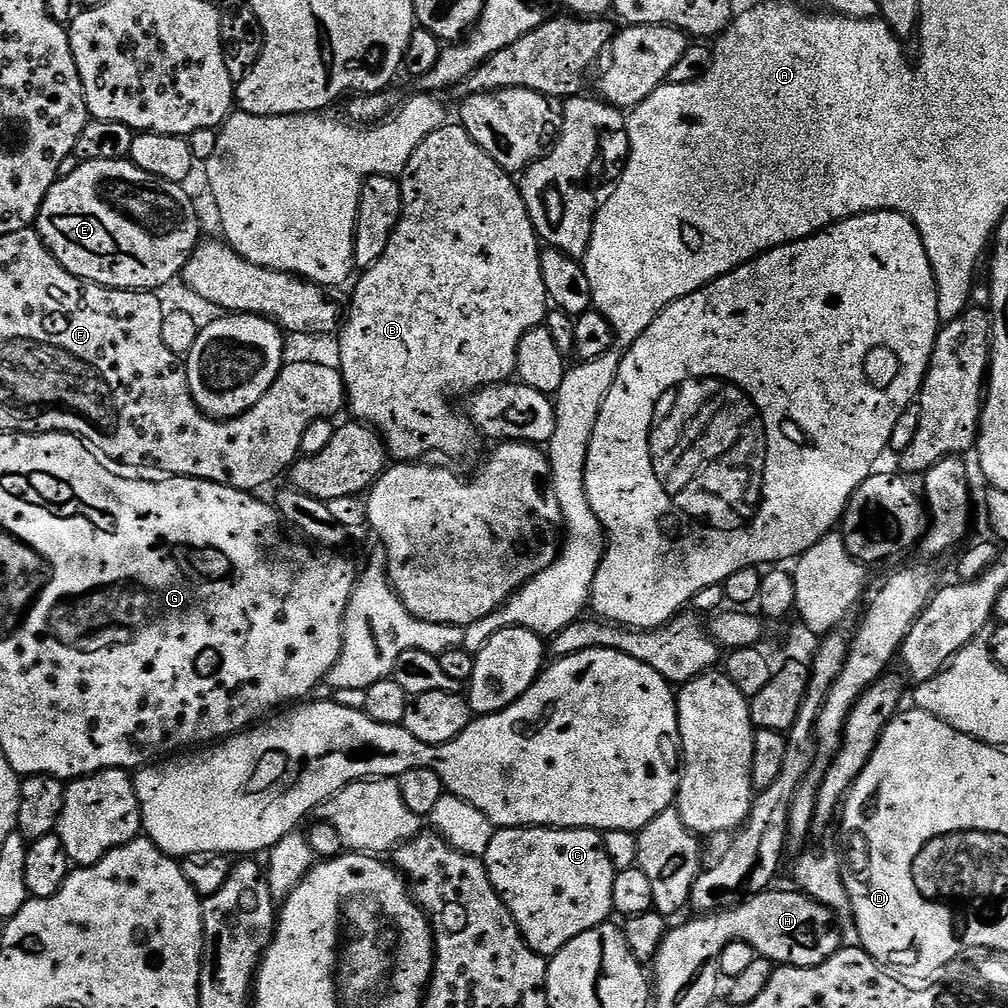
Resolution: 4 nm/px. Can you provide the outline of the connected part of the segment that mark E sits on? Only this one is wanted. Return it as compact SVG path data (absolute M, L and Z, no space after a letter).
M131 159L115 160L114 162L81 162L78 170L69 176L60 176L56 183L46 194L46 198L40 207L40 215L36 217L35 229L44 239L45 246L52 251L52 256L67 272L74 274L80 280L88 280L92 284L101 284L107 288L130 288L133 290L160 290L163 284L168 284L172 279L179 277L188 260L192 256L197 244L201 243L200 216L196 213L196 204L192 196L187 192L184 184L166 182L162 178L154 178L154 174L146 174Z

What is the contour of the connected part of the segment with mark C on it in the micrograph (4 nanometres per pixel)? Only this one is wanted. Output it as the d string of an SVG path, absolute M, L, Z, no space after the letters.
M496 828L483 856L494 890L510 910L524 941L537 956L551 958L578 934L594 930L613 915L616 867L604 849L604 838L595 828Z

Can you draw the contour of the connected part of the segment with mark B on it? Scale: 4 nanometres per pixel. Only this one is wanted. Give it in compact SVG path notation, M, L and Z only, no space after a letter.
M449 122L444 127L434 130L418 150L410 158L406 170L399 177L402 190L402 218L386 246L386 254L378 258L370 267L359 273L360 281L350 296L350 307L346 319L339 329L340 361L338 367L344 376L344 388L348 391L347 411L353 412L357 421L376 429L380 434L384 447L391 459L396 462L420 462L431 452L449 452L452 456L460 456L468 448L474 437L474 425L467 415L459 416L452 405L455 396L467 397L482 388L503 384L513 379L518 358L518 346L522 338L530 330L541 327L550 311L550 301L546 294L546 286L542 282L540 269L541 241L538 239L534 226L530 222L530 214L526 210L526 202L522 198L519 187L513 177L505 172L463 126Z

